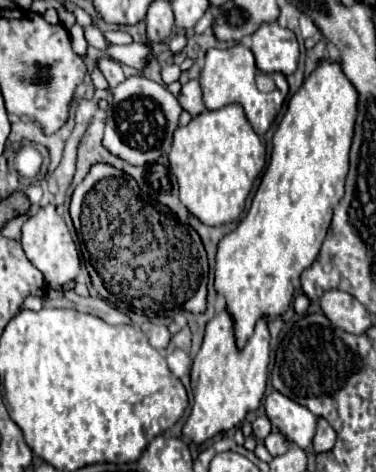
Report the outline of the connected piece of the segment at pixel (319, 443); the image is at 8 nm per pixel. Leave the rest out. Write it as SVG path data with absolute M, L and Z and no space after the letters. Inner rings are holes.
M318 419L318 429L316 429L316 437L314 437L314 451L316 453L326 453L334 447L336 443L336 431L328 425L328 421Z

